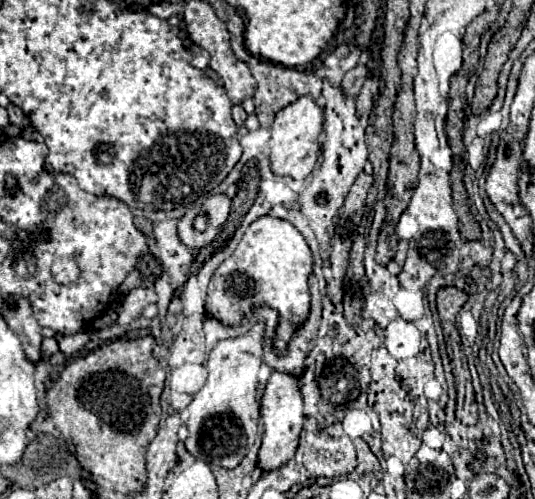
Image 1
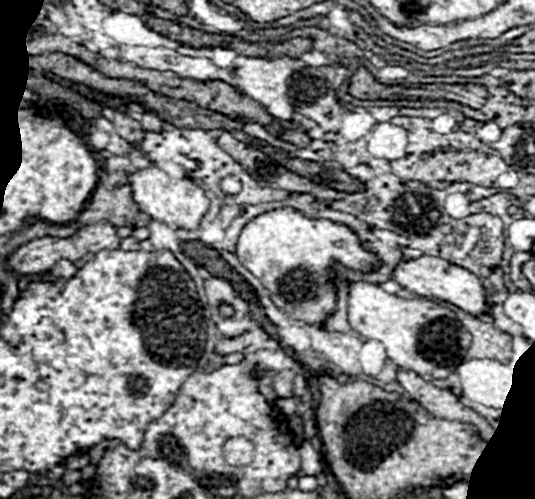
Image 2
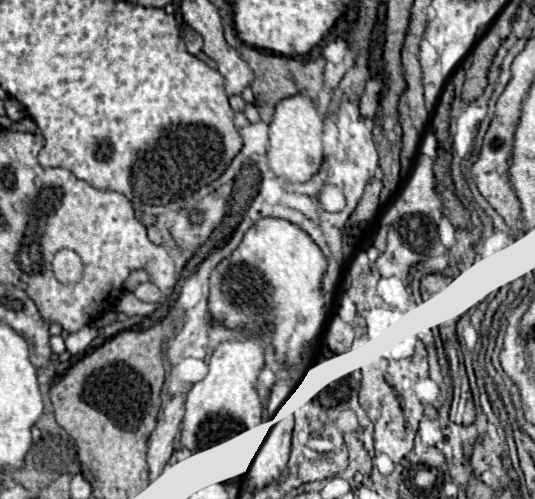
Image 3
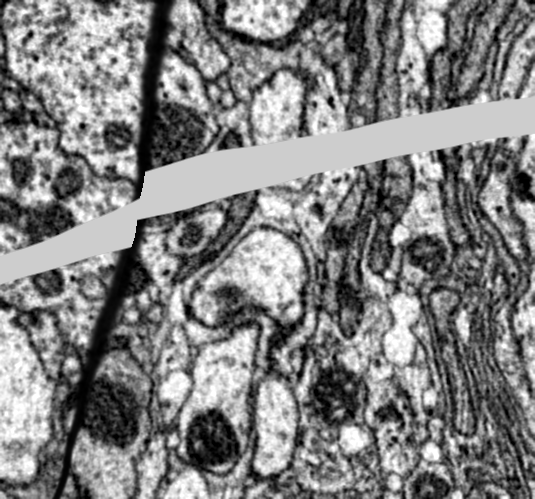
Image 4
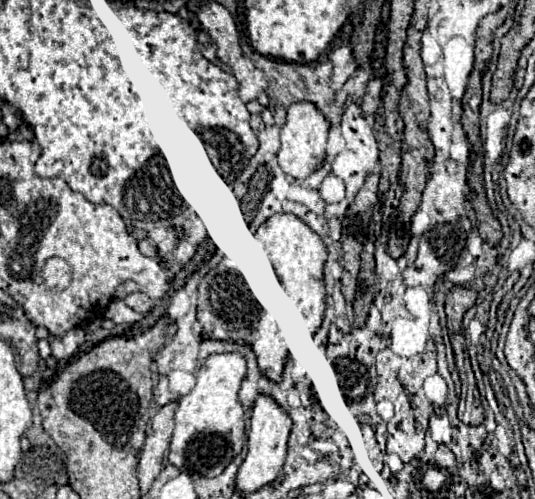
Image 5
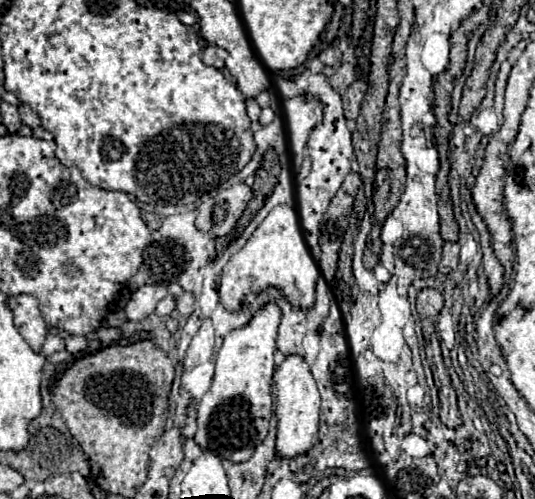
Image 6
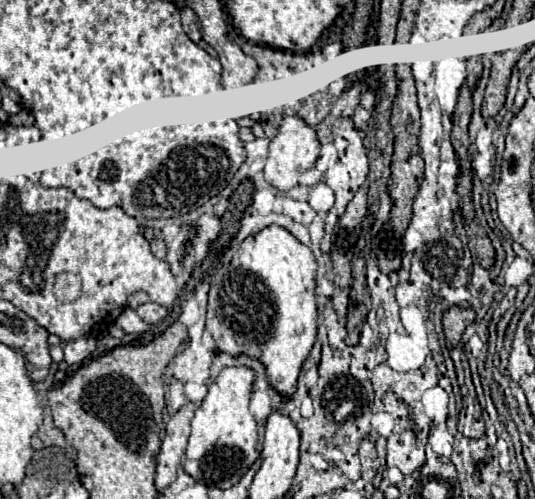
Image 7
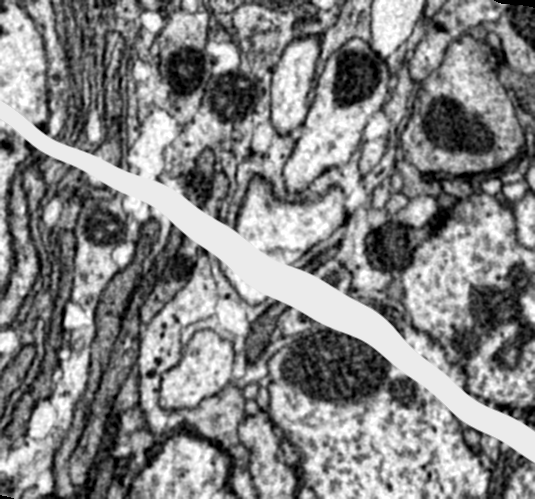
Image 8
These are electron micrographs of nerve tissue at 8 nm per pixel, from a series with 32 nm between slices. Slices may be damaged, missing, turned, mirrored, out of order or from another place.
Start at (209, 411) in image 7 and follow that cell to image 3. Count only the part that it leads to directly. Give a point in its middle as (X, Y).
(222, 410)

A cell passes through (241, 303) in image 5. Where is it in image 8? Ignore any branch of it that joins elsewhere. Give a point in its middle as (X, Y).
(275, 233)

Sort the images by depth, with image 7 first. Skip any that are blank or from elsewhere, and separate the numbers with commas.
7, 5, 3, 2, 1, 4, 6, 8

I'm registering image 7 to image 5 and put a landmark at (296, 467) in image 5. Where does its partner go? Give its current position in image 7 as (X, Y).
(308, 477)

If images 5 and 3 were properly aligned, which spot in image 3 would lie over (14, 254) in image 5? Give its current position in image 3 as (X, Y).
(21, 245)

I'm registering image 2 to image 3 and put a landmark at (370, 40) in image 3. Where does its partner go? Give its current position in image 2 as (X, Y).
(93, 102)

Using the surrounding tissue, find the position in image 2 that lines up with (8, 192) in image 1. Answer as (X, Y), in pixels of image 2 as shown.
(148, 487)

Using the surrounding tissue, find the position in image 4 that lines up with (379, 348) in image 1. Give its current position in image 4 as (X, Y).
(376, 357)

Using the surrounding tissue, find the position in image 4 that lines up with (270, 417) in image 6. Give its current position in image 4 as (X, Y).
(249, 430)

